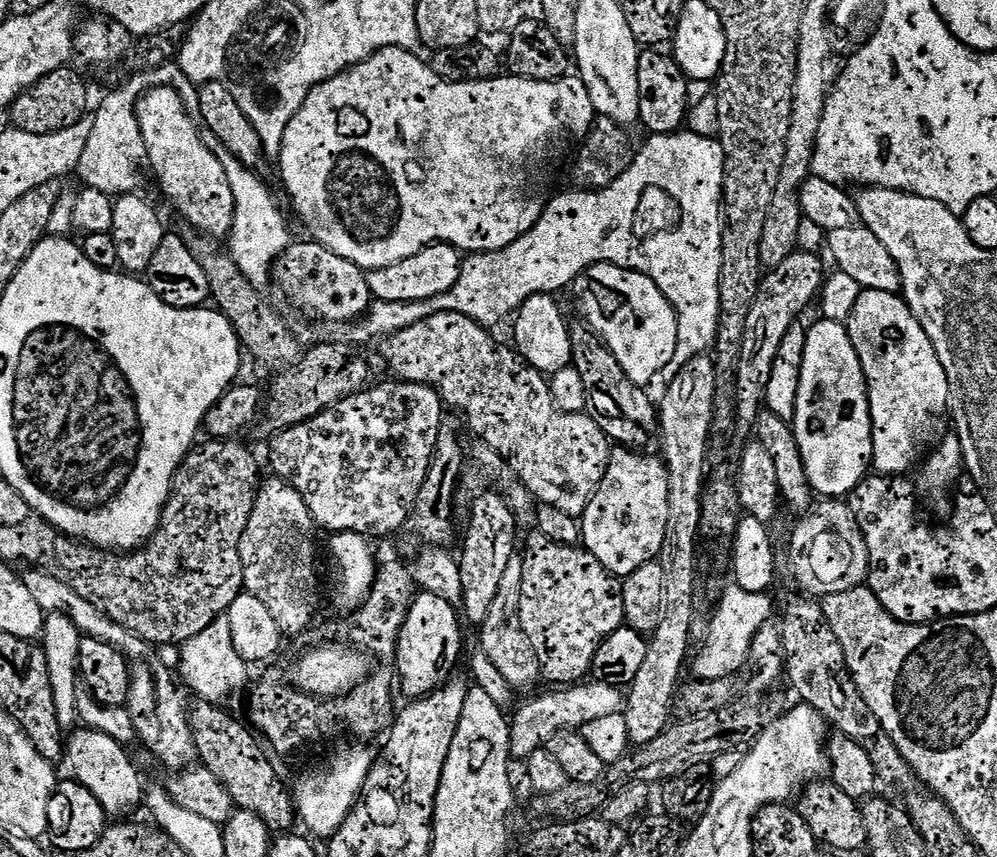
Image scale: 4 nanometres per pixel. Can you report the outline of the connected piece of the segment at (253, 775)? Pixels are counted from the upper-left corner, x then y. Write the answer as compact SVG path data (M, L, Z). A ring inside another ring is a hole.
M196 702L189 709L188 724L201 765L210 770L214 778L218 778L218 782L229 791L237 809L256 814L272 834L291 833L295 829L292 827L297 827L298 817L296 801L289 785L288 788L284 785L275 766L252 741L253 733L220 708L223 707L210 702ZM216 732L220 732L220 736L216 736Z

